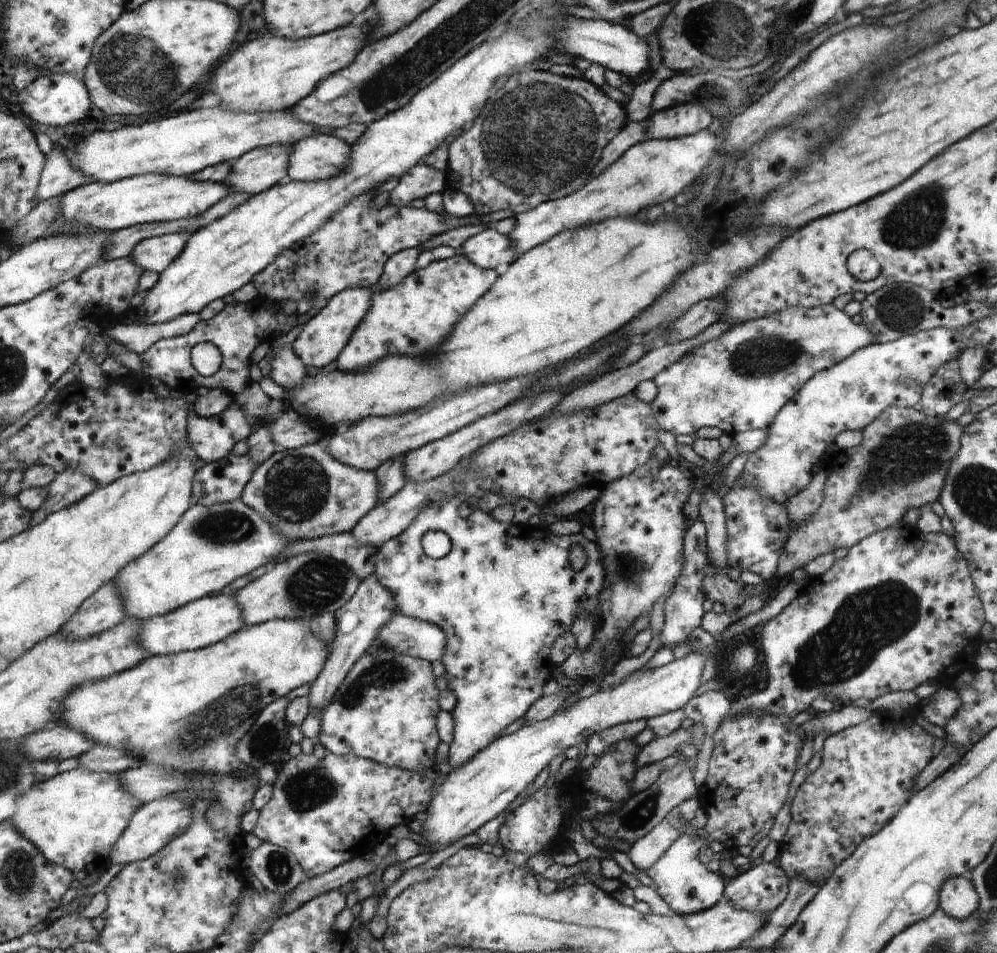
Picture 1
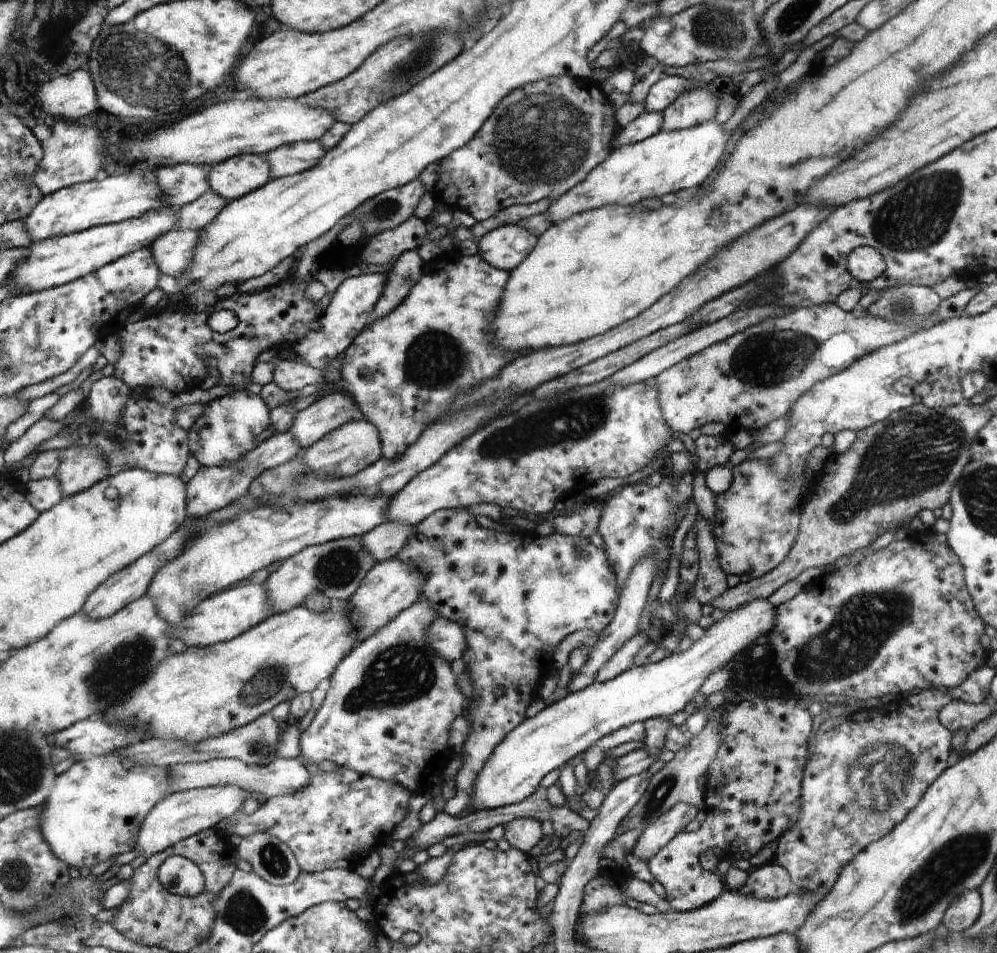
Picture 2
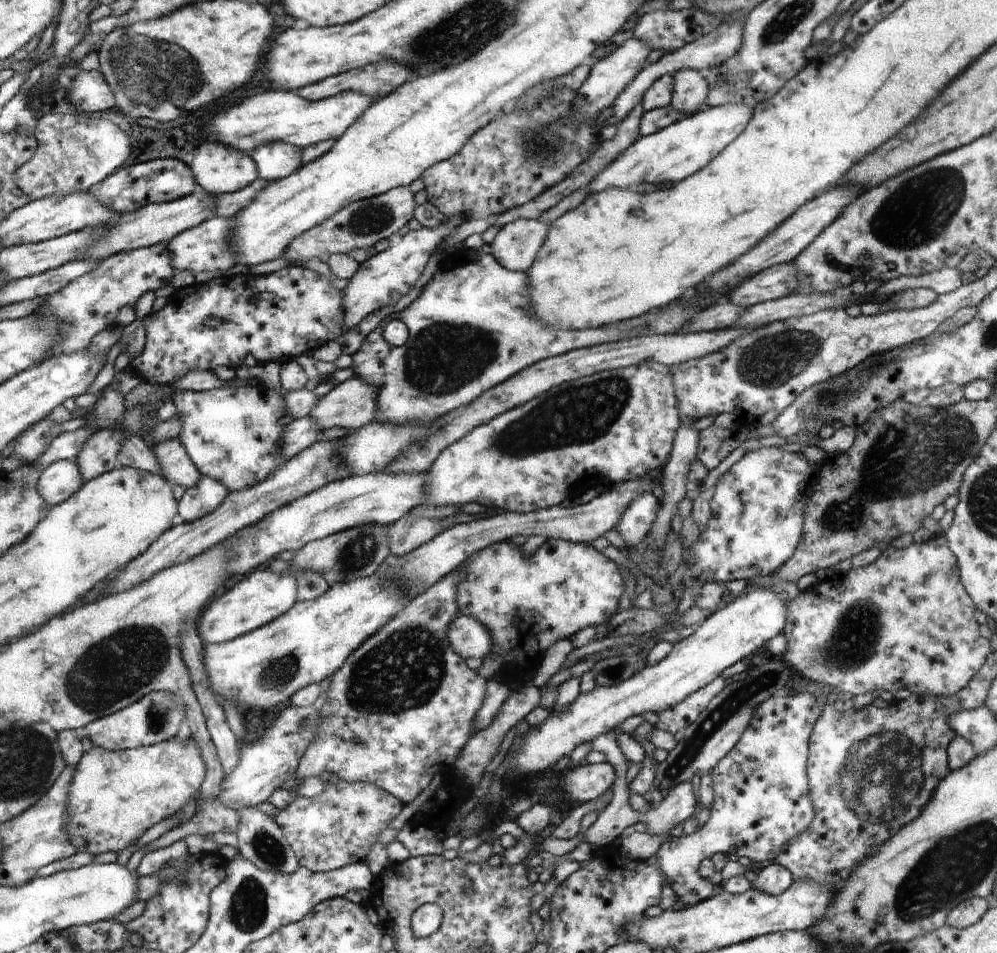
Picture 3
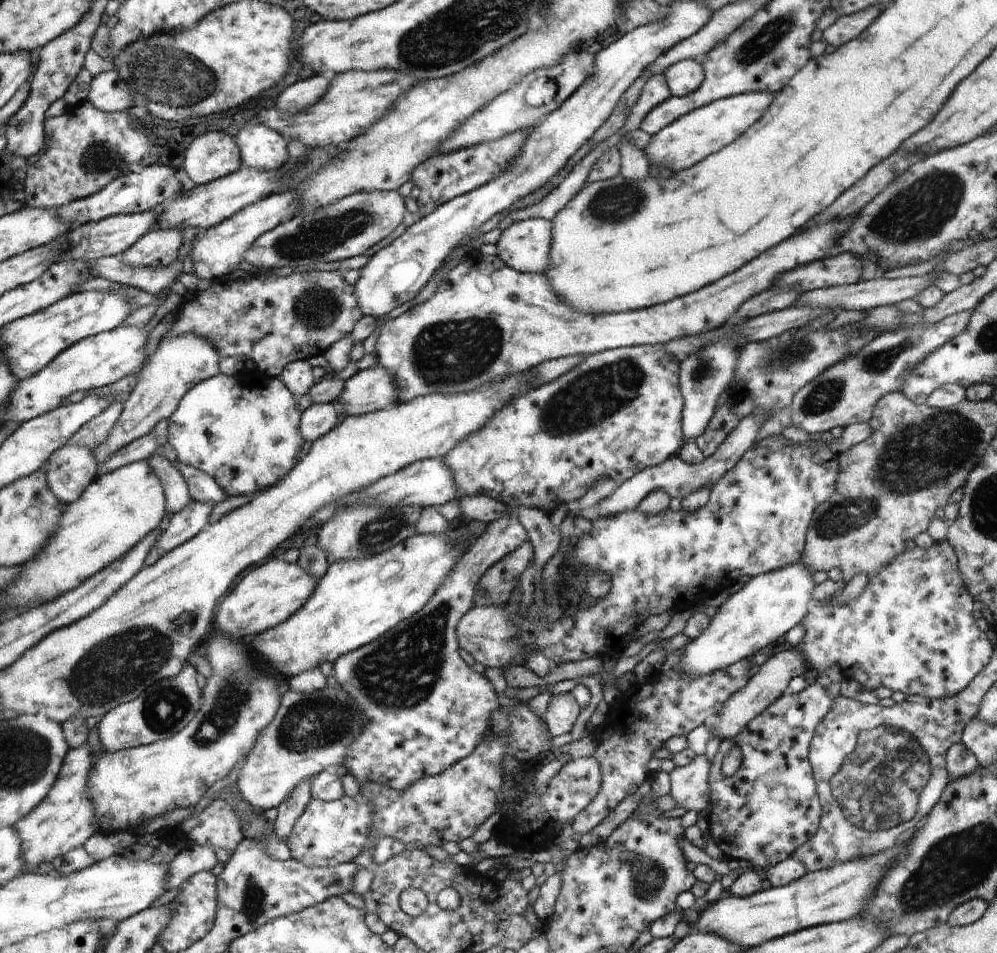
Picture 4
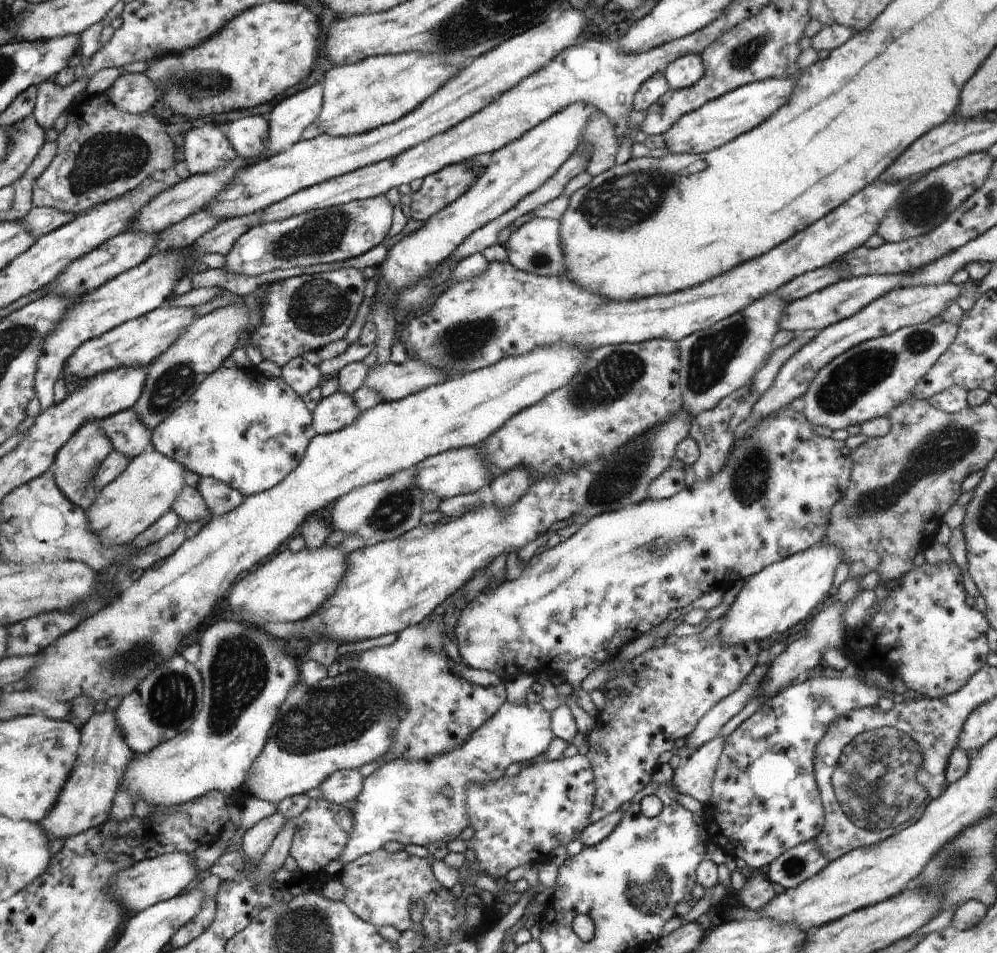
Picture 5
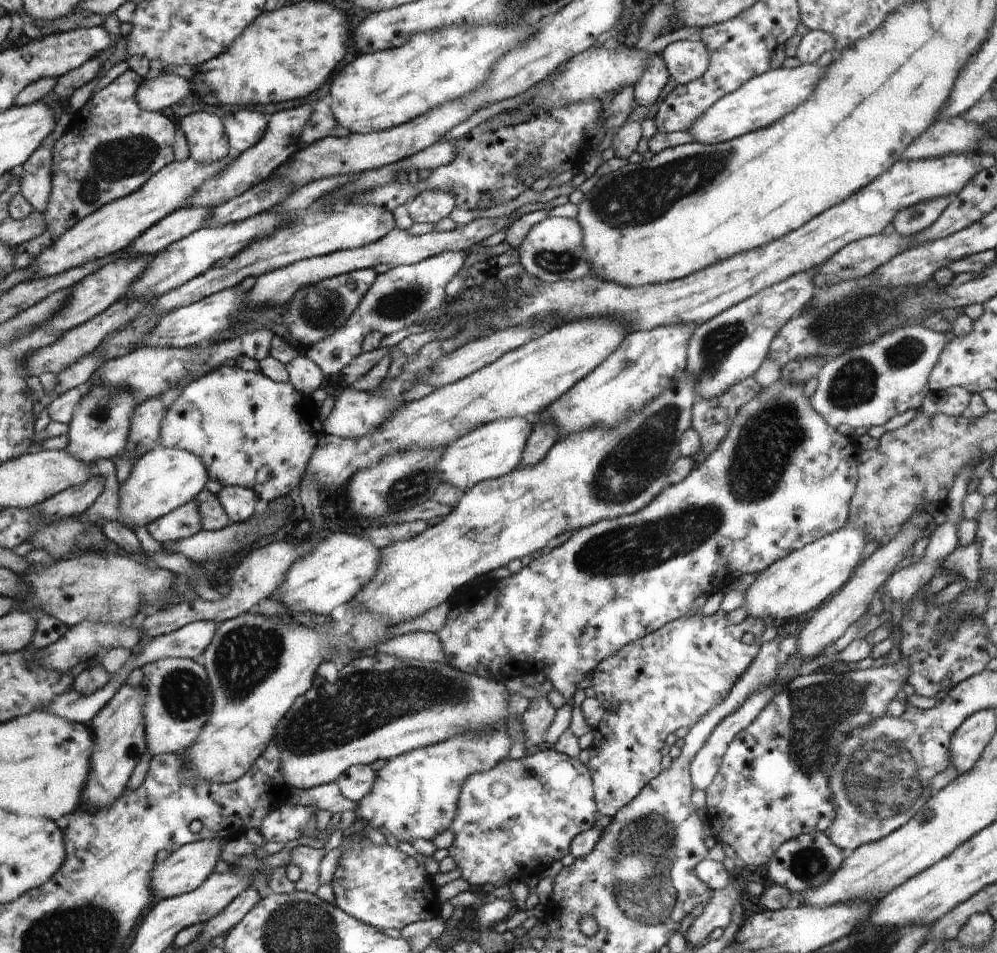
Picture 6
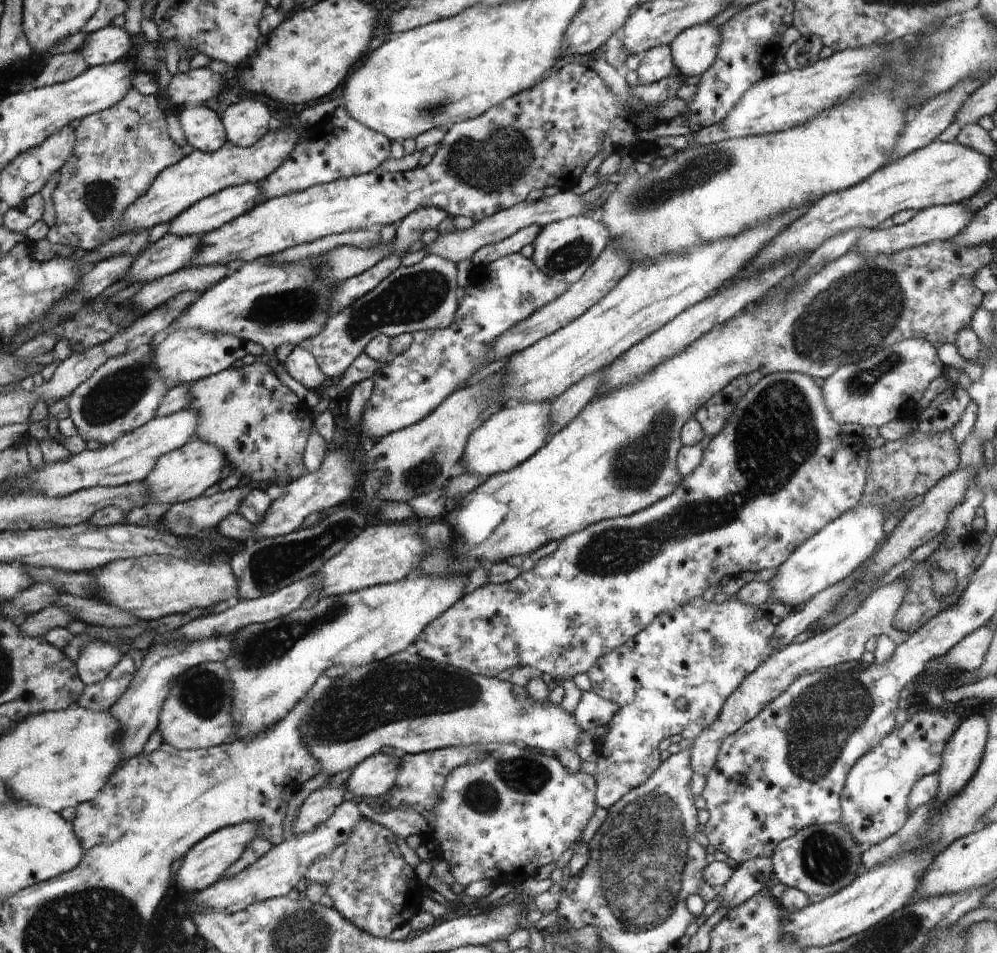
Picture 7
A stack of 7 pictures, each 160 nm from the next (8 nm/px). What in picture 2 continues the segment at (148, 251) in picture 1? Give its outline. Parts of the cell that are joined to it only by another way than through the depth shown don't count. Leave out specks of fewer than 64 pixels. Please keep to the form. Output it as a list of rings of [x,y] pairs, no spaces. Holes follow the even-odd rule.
[[[174,229],[154,240],[149,250],[162,274],[180,278],[190,272],[201,238],[202,230]]]

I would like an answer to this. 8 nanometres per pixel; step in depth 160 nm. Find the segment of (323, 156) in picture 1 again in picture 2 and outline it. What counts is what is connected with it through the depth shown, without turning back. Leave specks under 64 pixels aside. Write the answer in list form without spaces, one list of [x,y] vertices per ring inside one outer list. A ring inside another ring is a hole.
[[[319,140],[274,148],[274,151],[265,156],[266,160],[269,160],[270,178],[296,175],[314,168],[322,156],[325,156],[325,152],[326,150],[322,148]]]

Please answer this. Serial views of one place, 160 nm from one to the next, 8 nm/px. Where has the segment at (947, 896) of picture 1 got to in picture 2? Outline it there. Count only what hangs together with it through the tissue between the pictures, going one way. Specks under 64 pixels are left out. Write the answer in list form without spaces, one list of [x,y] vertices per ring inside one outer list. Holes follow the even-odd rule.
[[[966,890],[948,906],[942,920],[942,928],[953,935],[961,934],[978,920],[981,912],[981,895],[977,890]]]

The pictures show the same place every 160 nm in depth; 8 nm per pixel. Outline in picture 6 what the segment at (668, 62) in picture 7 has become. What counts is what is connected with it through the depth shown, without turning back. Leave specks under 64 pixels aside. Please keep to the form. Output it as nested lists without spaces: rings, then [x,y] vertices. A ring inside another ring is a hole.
[[[657,51],[649,55],[651,62],[642,79],[635,86],[635,102],[640,106],[654,108],[659,102],[658,98],[660,98],[664,86],[670,80],[670,75],[664,59],[658,55]]]

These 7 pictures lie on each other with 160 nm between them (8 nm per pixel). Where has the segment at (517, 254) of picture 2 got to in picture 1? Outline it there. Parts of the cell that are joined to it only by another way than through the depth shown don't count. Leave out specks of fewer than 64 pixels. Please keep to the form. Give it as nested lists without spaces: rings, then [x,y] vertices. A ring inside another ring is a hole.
[[[486,227],[472,235],[462,246],[463,255],[481,269],[495,269],[498,264],[510,264],[516,259],[509,236],[500,234],[496,229]]]

